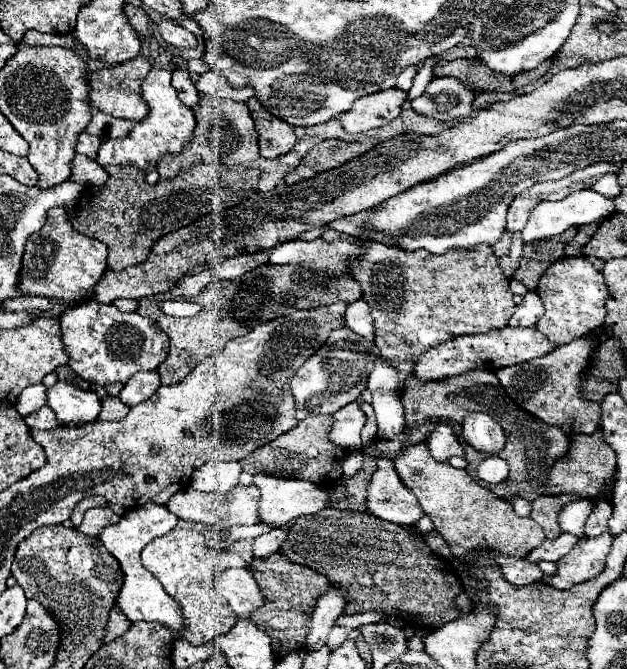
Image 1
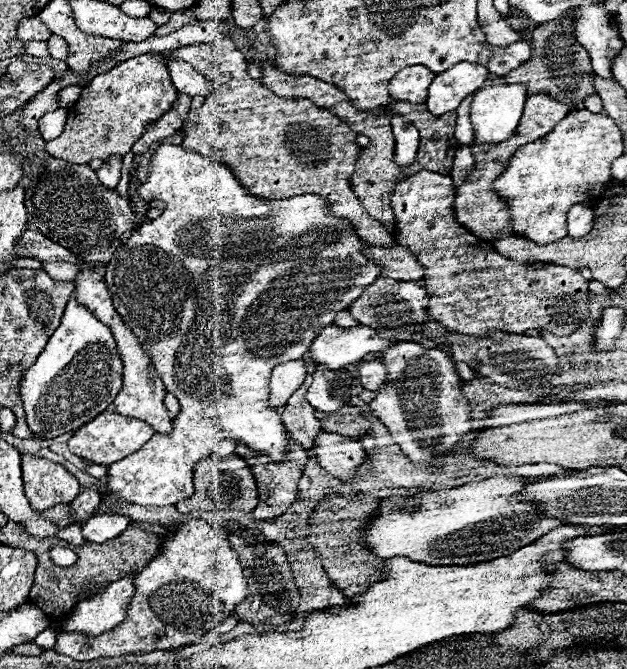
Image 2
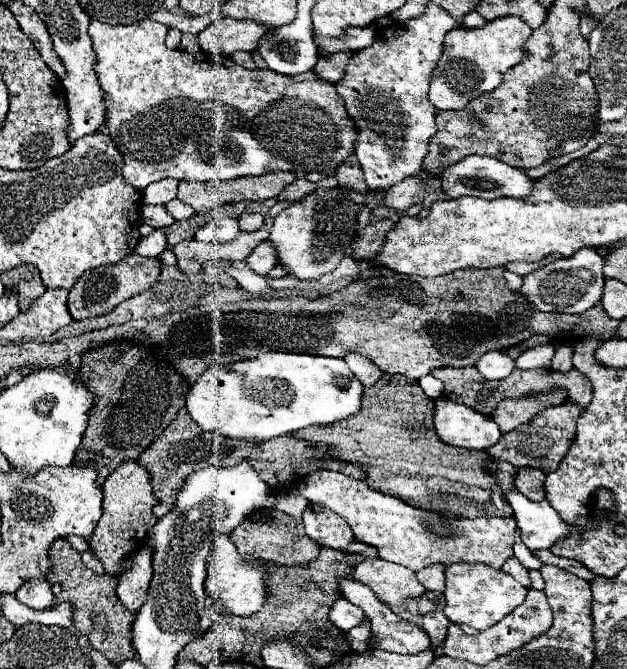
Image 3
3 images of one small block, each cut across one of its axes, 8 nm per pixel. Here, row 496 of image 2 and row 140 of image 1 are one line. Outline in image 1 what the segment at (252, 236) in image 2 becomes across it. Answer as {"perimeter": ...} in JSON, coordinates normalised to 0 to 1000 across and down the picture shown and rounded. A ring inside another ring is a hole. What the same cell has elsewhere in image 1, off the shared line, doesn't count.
{"perimeter":[[[255,102],[239,105],[239,111],[230,120],[230,135],[226,135],[226,146],[239,158],[236,176],[220,182],[214,194],[195,209],[166,209],[153,230],[153,242],[159,248],[217,245],[223,254],[236,254],[239,248],[249,248],[255,236],[287,227],[306,209],[309,167],[287,164],[287,146],[281,135],[274,132],[271,117],[274,117],[274,105],[255,105]]]}

